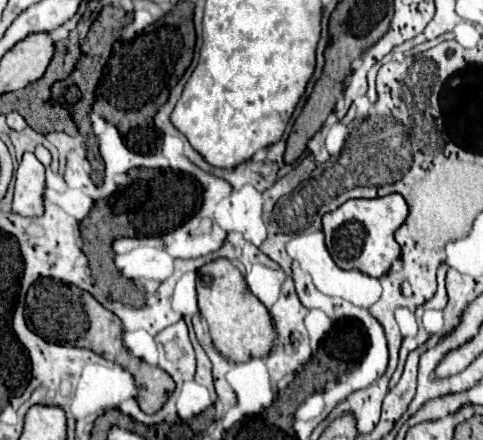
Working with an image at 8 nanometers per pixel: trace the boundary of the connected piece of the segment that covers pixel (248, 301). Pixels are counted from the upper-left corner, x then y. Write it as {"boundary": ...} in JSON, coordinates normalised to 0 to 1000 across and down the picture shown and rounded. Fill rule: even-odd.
{"boundary":[[[468,586],[439,591],[410,614],[406,636],[410,700],[431,732],[447,795],[480,823],[509,823],[518,814],[547,814],[571,768],[571,750],[555,700],[518,664],[501,618]]]}

